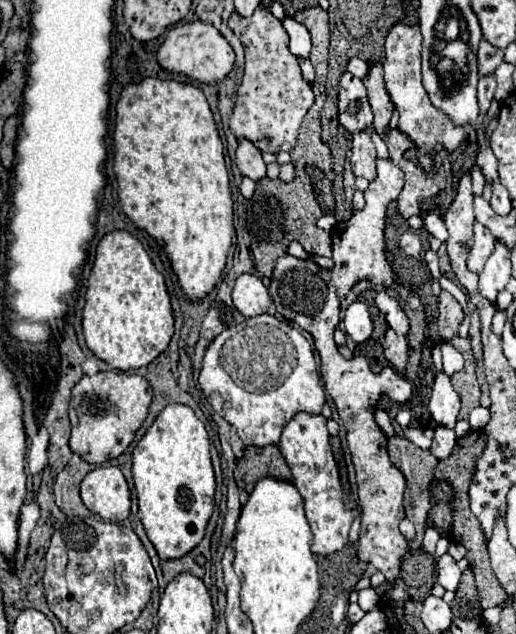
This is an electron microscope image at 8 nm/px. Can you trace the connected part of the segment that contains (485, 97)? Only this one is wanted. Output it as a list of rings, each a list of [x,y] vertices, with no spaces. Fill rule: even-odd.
[[[494,73],[490,77],[480,77],[478,83],[478,103],[480,103],[480,115],[484,115],[490,107],[490,101],[494,97],[494,89],[496,89],[496,77]]]

